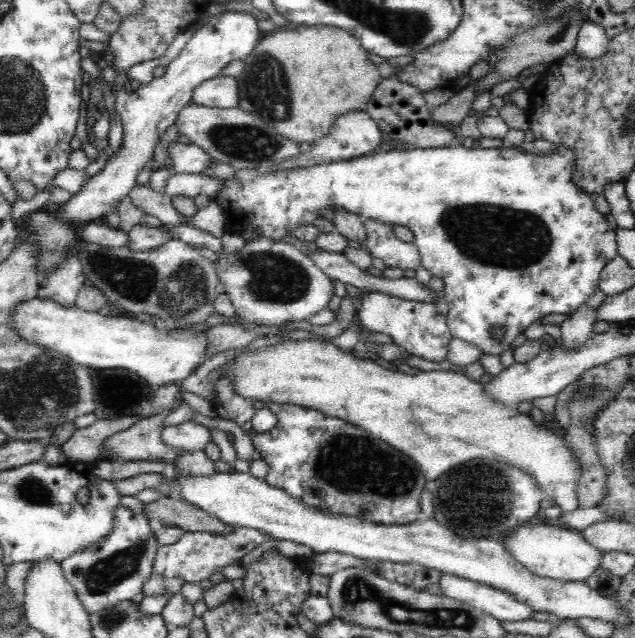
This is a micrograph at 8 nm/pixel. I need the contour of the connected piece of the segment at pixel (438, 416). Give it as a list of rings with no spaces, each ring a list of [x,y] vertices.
[[[315,339],[289,340],[263,348],[237,349],[236,357],[218,368],[224,375],[211,385],[230,379],[238,397],[254,403],[271,405],[297,405],[315,409],[325,416],[343,419],[367,431],[391,447],[402,451],[415,461],[427,481],[435,481],[452,467],[469,459],[496,459],[514,465],[532,475],[546,498],[555,501],[564,512],[574,512],[578,507],[576,495],[579,468],[571,450],[565,446],[563,436],[545,424],[535,425],[529,414],[521,415],[518,409],[508,409],[488,397],[480,383],[467,379],[461,372],[429,371],[418,375],[396,373],[395,368],[383,369],[376,362],[357,359],[351,352],[342,351],[333,342]]]

